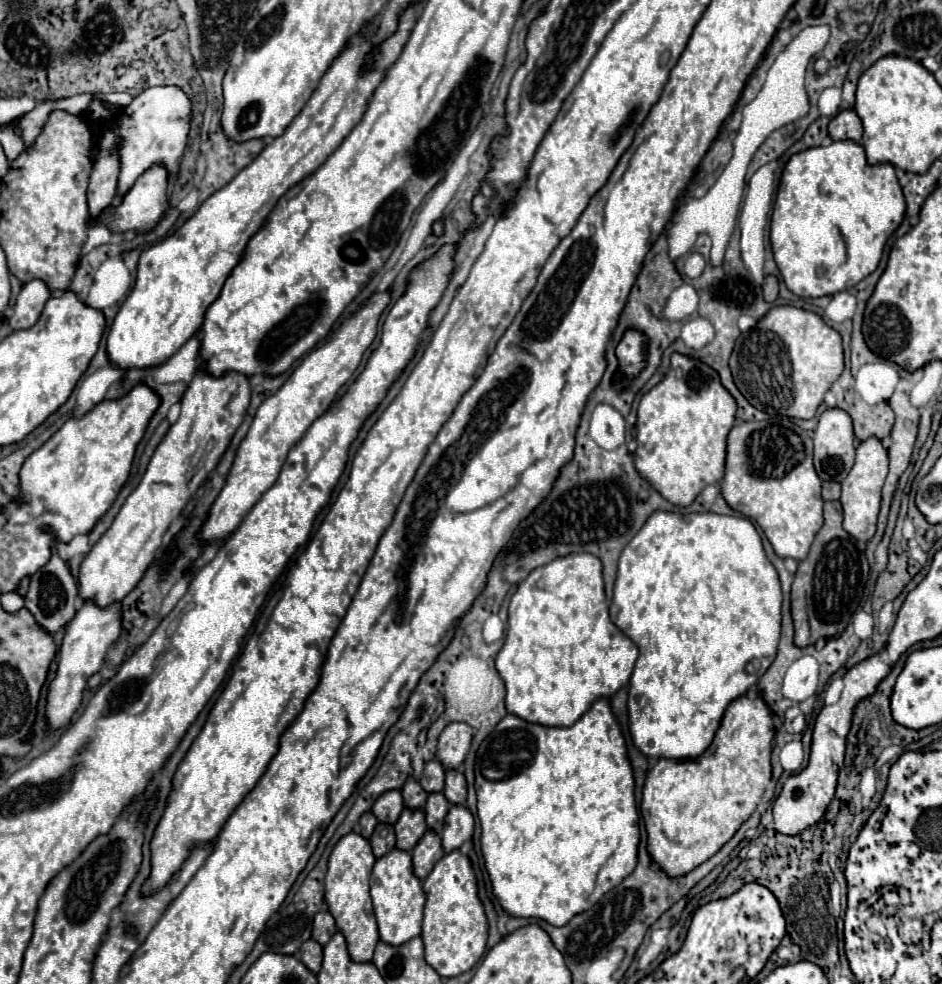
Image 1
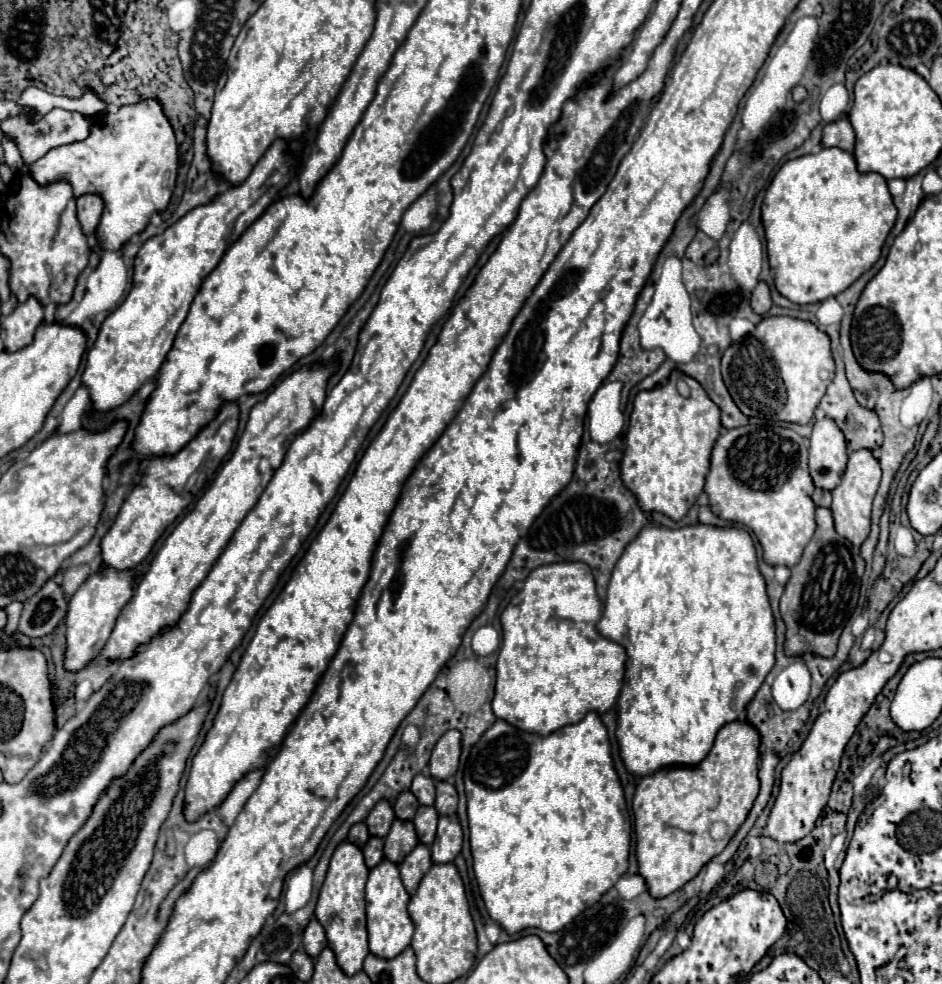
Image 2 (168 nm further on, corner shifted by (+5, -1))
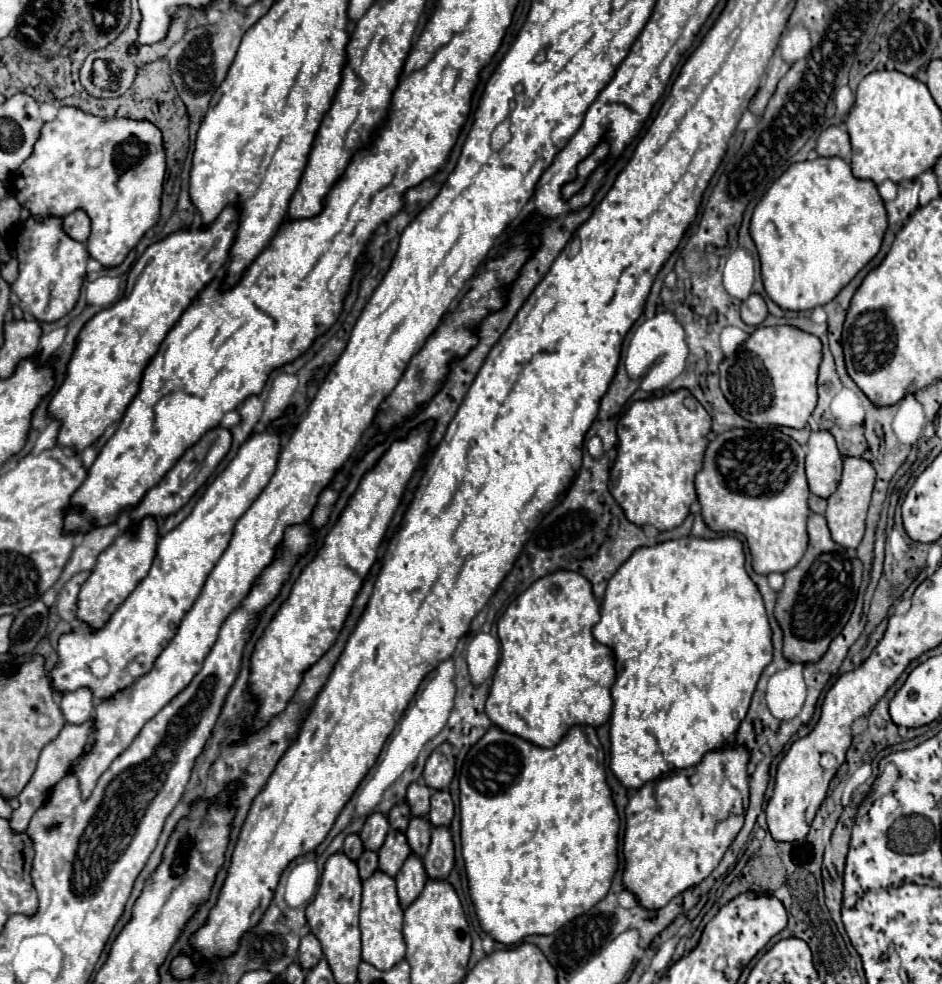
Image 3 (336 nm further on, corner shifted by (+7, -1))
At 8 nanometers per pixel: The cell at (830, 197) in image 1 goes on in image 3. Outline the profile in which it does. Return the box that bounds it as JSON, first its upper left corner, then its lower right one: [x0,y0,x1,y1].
[750,156,886,310]

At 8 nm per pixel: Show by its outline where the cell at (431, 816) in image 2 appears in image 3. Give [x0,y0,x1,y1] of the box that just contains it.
[406,816,432,858]

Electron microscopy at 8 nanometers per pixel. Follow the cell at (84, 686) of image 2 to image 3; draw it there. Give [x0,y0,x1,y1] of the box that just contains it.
[60,688,94,724]

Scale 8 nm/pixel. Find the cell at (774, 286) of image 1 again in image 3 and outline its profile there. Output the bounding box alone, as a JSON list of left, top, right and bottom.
[742,294,768,326]

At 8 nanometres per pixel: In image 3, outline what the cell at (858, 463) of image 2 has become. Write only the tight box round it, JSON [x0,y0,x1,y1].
[826,458,876,548]

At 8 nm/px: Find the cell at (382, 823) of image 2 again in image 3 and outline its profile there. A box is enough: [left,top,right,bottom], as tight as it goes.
[360,812,388,850]

